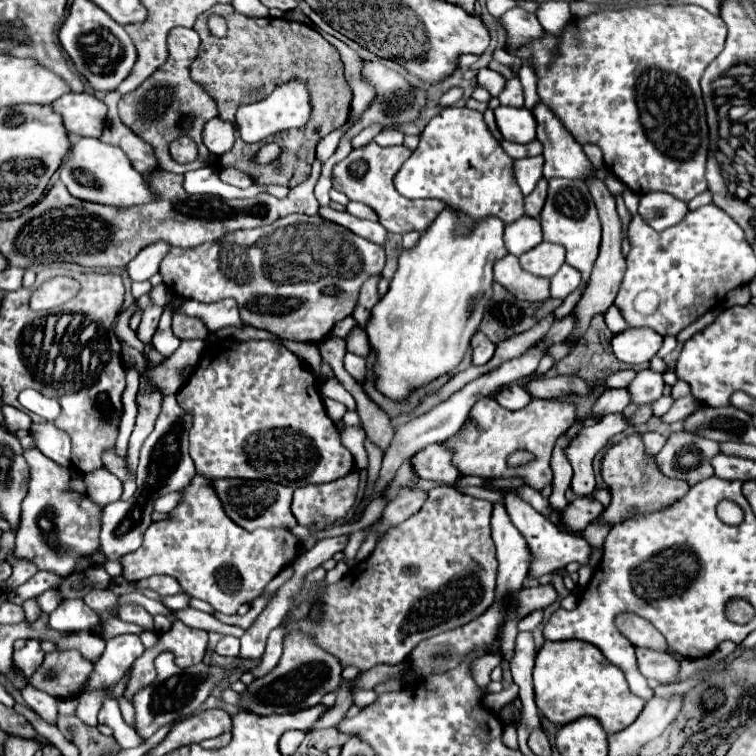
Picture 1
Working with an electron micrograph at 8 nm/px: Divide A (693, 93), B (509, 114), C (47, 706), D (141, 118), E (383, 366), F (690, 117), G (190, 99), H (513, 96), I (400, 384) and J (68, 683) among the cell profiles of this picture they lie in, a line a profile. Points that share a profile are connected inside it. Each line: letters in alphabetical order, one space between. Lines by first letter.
A F
B
C
D G
E I
H
J

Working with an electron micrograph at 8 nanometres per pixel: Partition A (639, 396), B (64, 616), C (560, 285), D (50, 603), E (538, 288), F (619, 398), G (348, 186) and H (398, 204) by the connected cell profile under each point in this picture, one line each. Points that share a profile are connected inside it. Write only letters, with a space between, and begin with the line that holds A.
A
B
C
D
E
F
G H

